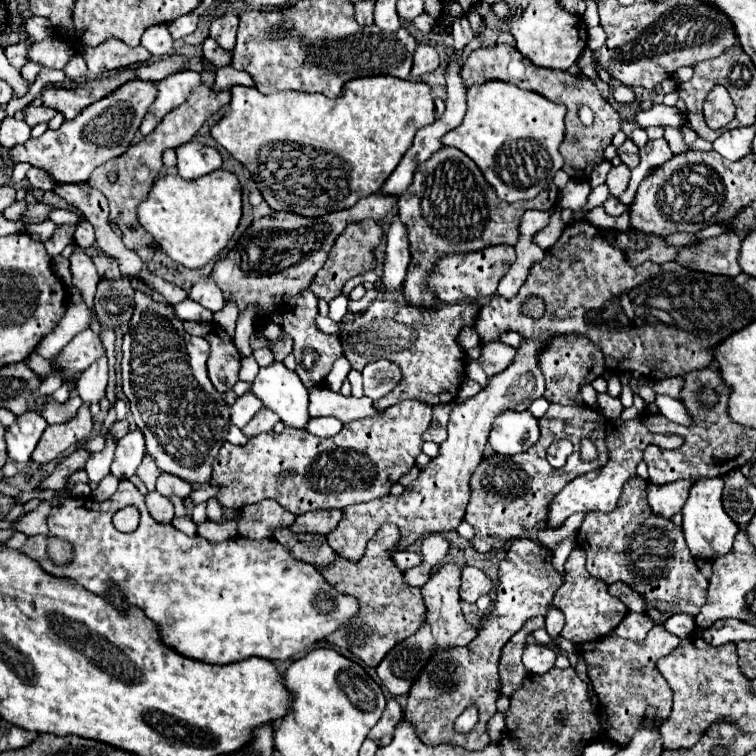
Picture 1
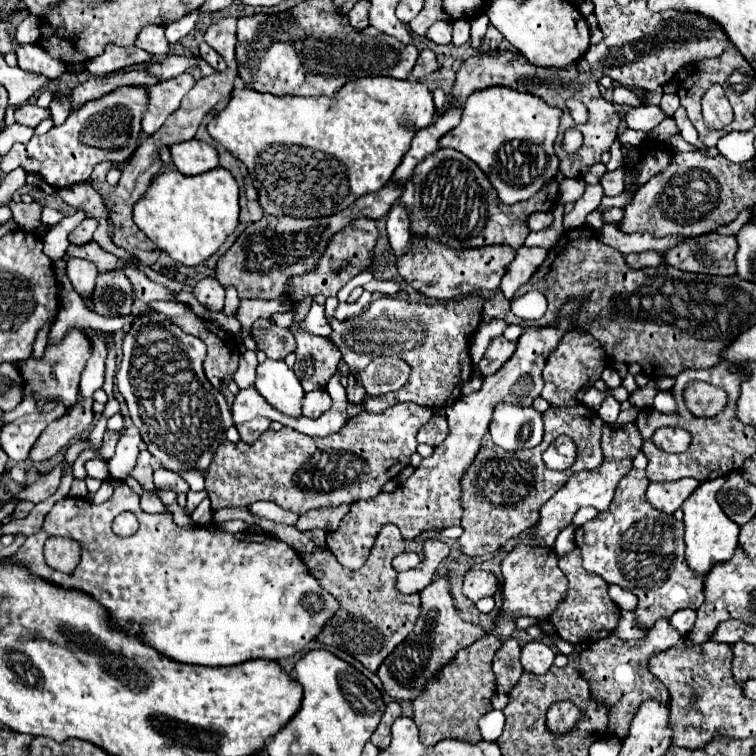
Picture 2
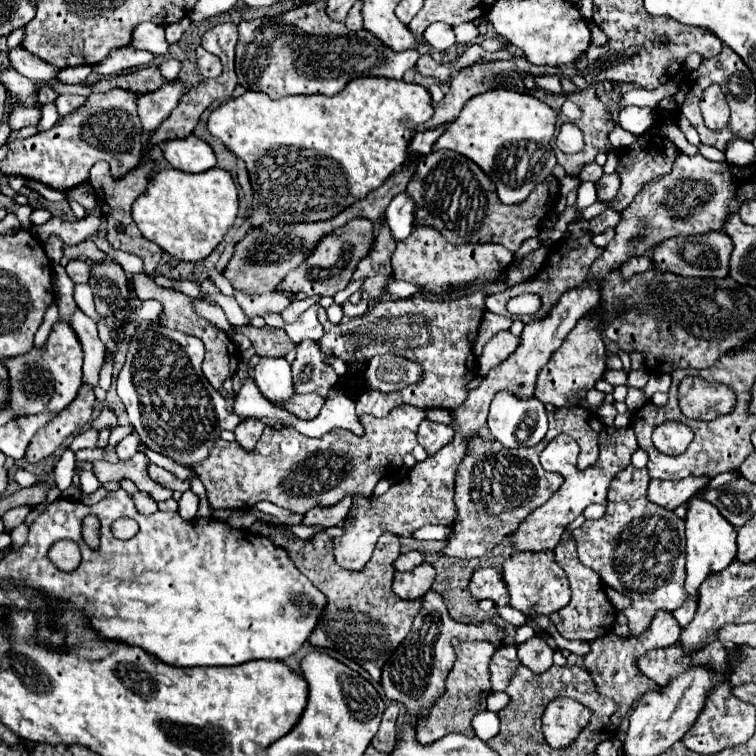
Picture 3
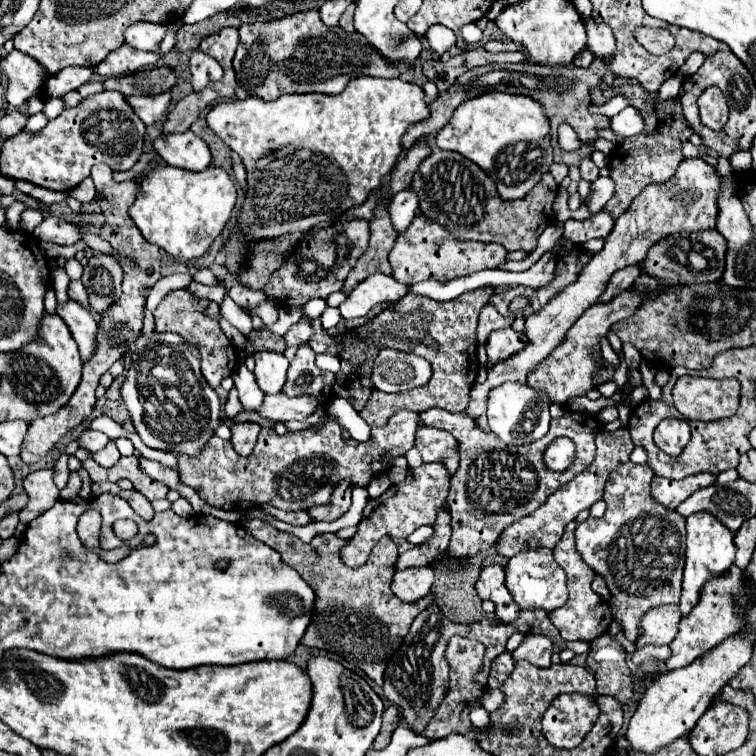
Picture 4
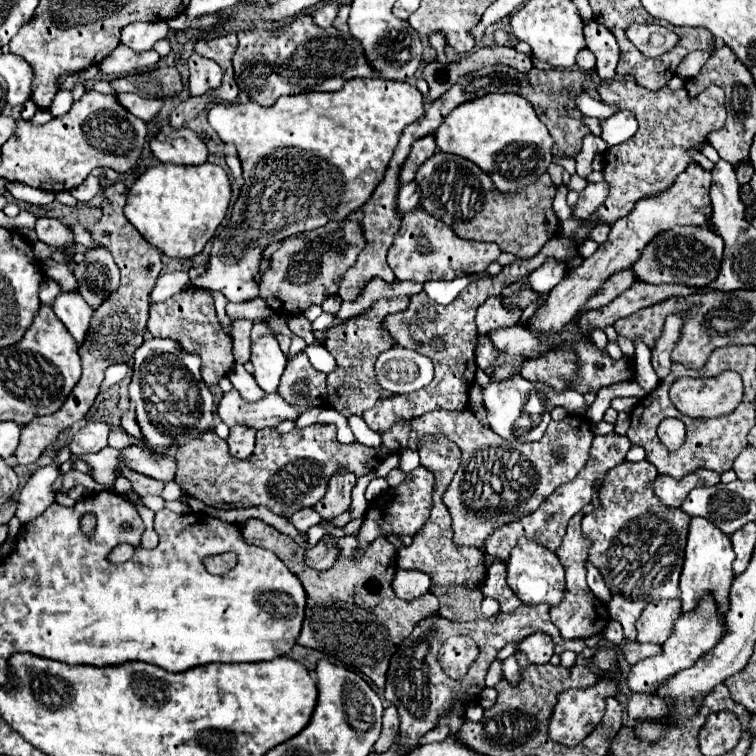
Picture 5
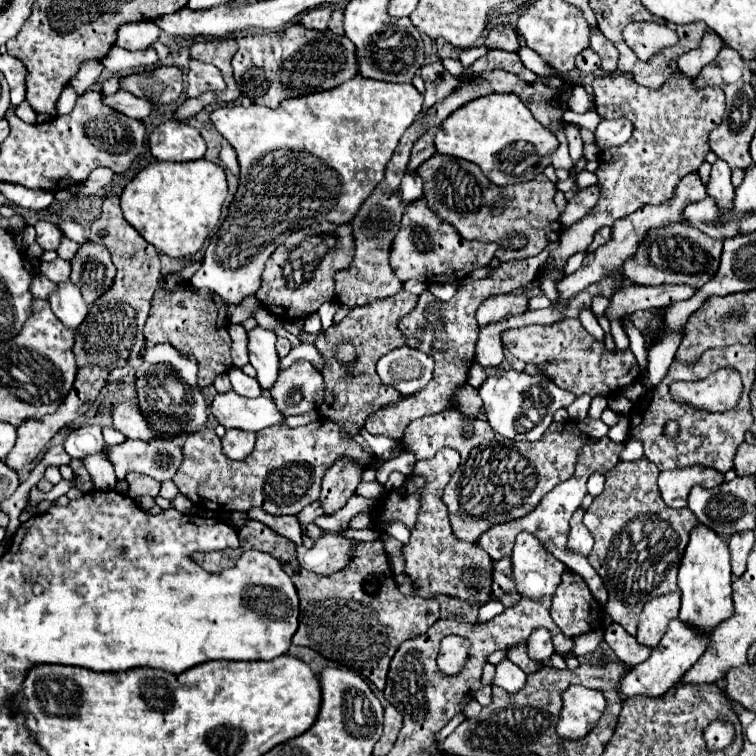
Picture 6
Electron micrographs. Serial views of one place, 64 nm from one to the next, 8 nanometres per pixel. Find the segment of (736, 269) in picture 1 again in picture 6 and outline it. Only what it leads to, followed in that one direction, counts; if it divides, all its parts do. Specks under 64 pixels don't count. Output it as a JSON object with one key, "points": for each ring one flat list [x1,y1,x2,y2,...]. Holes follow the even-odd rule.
{"points":[[668,224,648,232,636,256,624,264,622,272,634,284,688,284,692,288,702,288,708,280,714,278,720,264,720,254,722,240,714,240,690,224]]}

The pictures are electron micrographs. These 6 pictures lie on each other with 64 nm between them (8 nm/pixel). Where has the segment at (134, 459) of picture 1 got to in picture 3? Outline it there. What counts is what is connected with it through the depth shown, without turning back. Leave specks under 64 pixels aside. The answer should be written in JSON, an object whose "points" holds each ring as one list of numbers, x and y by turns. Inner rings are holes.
{"points":[[132,430,124,440,120,440,116,444,116,454,118,454,118,460,120,462,126,462,130,460,136,452,138,452,138,444,140,444,140,438,136,436,136,432]]}

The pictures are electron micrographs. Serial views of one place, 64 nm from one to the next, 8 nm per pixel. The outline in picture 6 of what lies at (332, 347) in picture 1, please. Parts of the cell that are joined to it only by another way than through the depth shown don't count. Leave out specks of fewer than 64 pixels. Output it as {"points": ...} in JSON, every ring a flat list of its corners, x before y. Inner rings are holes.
{"points":[[296,360,280,372,270,394,286,416,306,414,324,402,324,380,308,360]]}

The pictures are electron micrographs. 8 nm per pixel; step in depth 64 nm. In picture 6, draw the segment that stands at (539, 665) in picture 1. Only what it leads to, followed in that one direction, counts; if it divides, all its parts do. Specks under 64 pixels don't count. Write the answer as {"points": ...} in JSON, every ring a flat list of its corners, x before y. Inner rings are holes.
{"points":[[536,628,530,634,530,638,526,640,526,648,528,648,528,656,532,660,546,664,550,660,550,656,554,654,554,646,552,646,550,632,546,628]]}

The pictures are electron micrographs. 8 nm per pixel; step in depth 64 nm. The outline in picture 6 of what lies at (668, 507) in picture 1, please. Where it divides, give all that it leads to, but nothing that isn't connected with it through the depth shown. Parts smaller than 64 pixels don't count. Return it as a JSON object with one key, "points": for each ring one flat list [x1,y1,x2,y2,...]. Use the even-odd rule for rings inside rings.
{"points":[[692,466,680,472,660,472,658,476,658,490,662,500,672,508,684,508,688,492,694,484,704,488,714,488,724,482,724,476,712,468]]}

